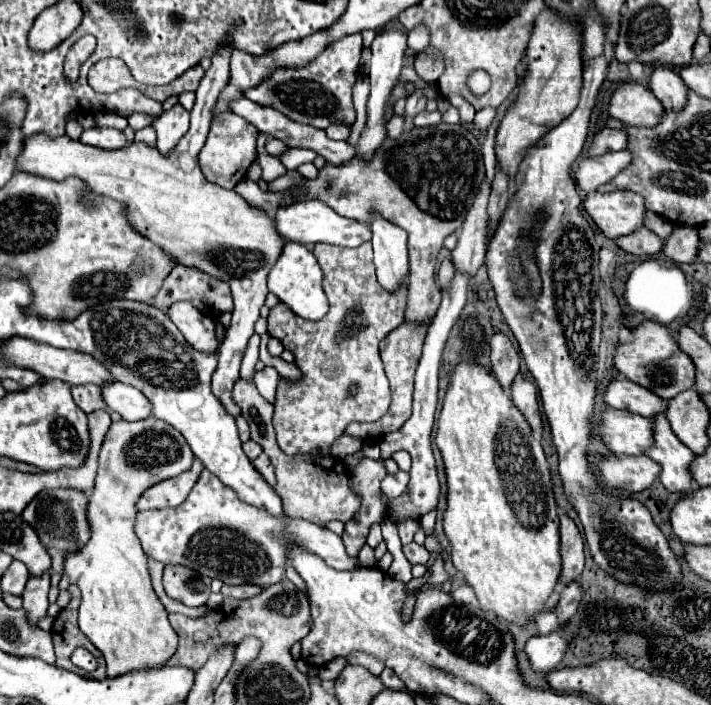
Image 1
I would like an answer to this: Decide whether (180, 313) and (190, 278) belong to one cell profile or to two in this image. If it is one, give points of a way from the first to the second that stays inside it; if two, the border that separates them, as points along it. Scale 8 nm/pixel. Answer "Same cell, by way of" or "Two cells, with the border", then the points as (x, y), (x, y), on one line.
Two cells, with the border (167, 313), (173, 303), (189, 301), (200, 312), (204, 312), (204, 314), (212, 316), (216, 320)

